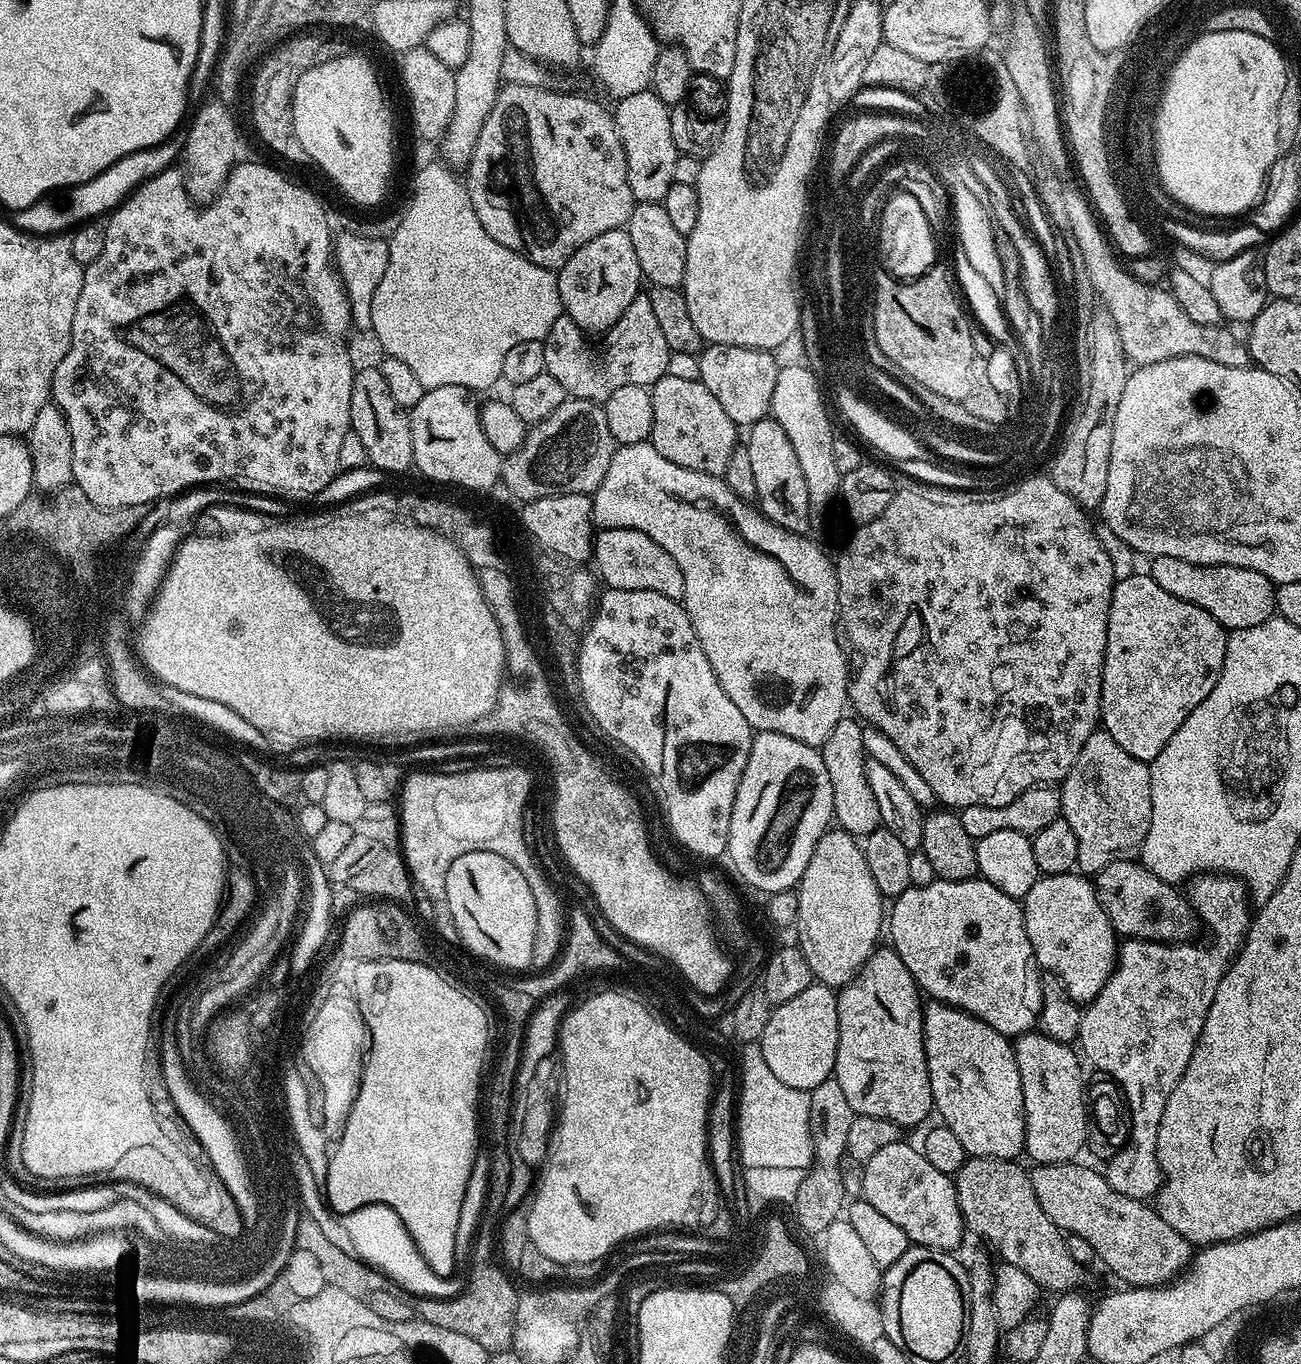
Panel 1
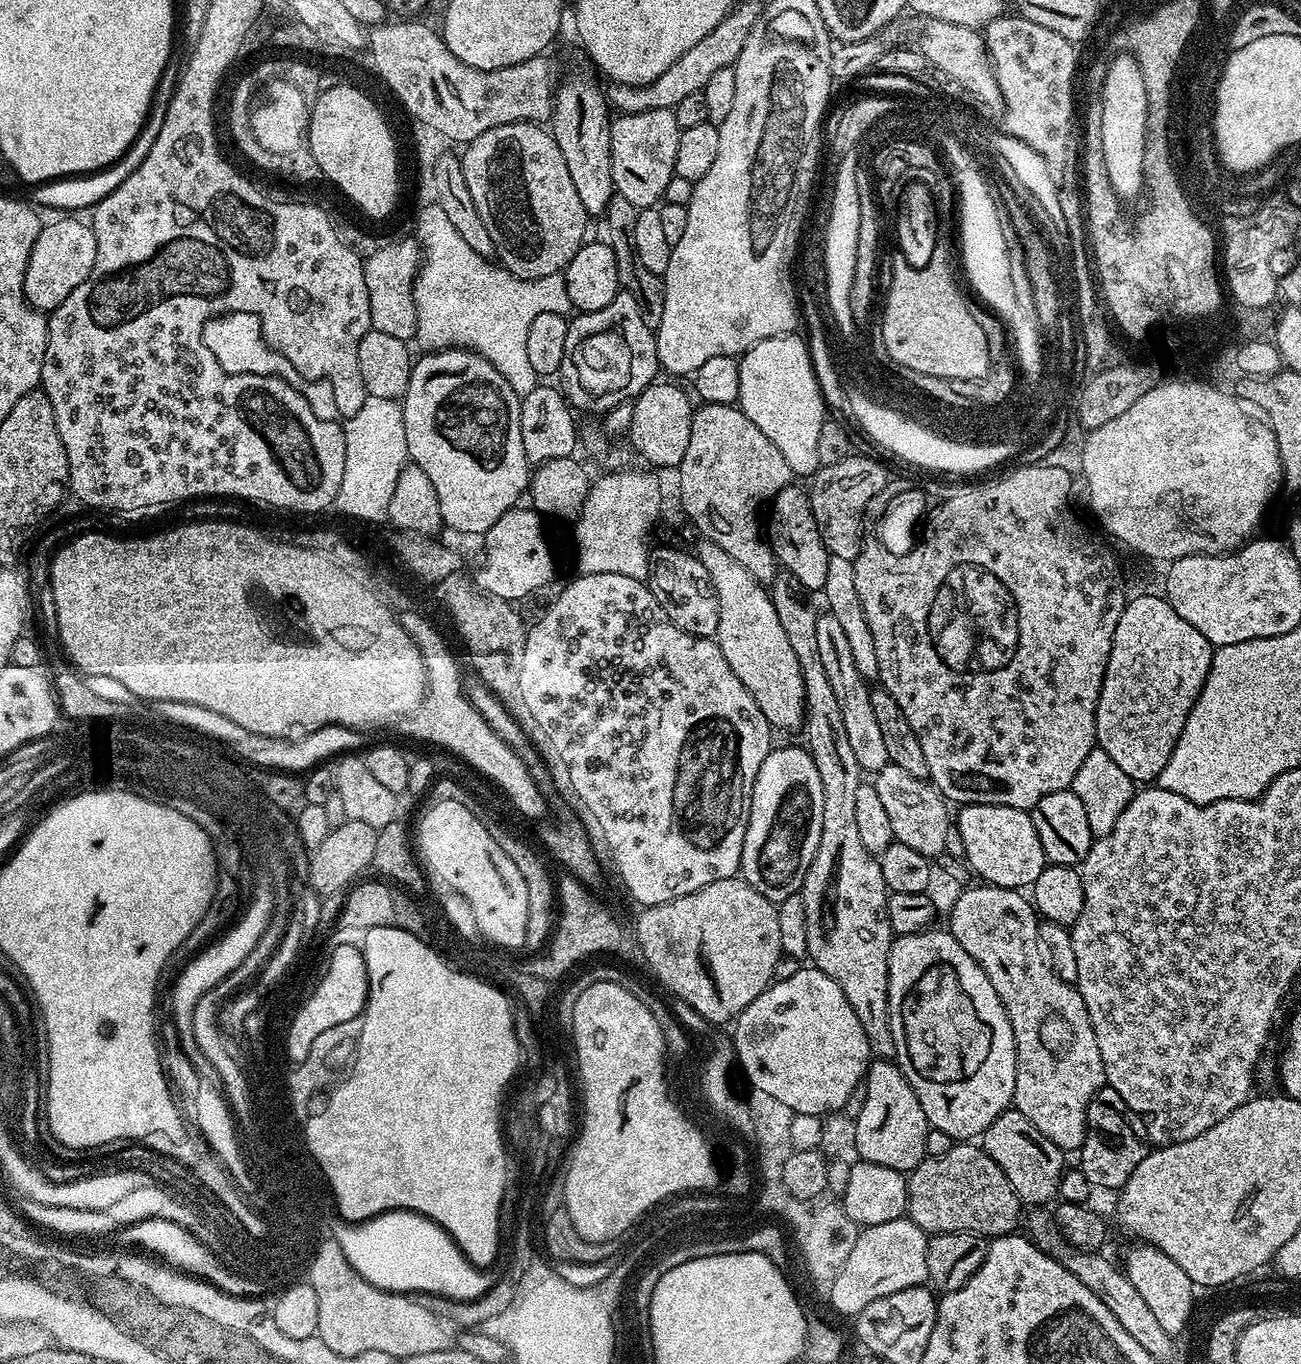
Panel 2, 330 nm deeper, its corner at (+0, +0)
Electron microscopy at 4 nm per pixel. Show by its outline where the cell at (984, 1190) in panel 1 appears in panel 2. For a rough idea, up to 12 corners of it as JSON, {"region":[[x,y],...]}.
{"region":[[976,1142],[907,1173],[926,1234],[995,1238],[1021,1227],[1022,1201]]}

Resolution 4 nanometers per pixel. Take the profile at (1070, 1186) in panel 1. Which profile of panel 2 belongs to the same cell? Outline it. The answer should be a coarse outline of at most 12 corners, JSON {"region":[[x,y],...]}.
{"region":[[1015,1106],[982,1147],[1025,1205],[1057,1199],[1065,1153]]}

